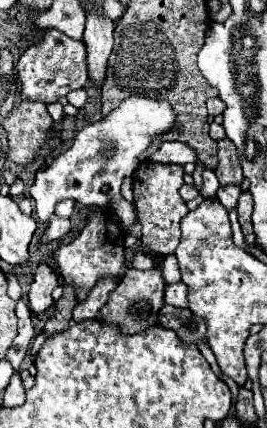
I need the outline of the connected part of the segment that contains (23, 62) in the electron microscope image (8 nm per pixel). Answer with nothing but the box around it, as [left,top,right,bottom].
[18,30,88,104]

